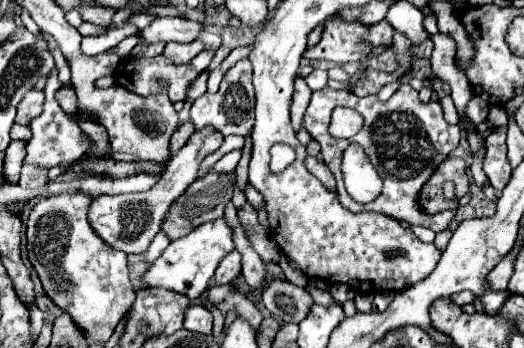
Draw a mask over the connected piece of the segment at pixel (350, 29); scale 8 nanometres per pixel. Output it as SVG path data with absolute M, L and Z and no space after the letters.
M330 16L324 22L320 42L312 50L304 52L304 58L330 60L336 64L358 62L370 54L368 44L360 44L360 36L364 36L368 28L370 26L360 20L348 22L342 16Z

